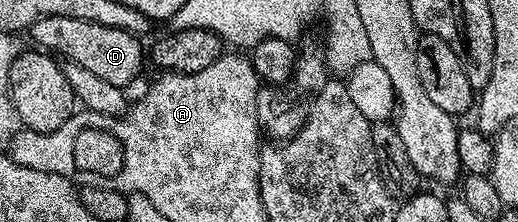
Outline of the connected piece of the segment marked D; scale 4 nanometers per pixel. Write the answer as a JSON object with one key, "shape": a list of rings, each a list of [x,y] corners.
{"shape":[[[47,16],[38,18],[32,23],[30,29],[33,45],[47,50],[52,54],[59,54],[65,61],[72,61],[78,66],[84,66],[93,74],[98,74],[103,81],[110,82],[111,85],[120,89],[127,89],[127,84],[132,84],[136,80],[136,75],[140,72],[140,67],[146,64],[146,48],[142,43],[141,37],[136,36],[133,32],[118,30],[114,26],[102,26],[98,22],[82,22],[78,18],[66,18],[65,16]]]}

